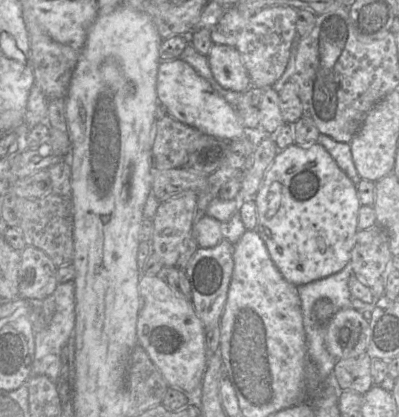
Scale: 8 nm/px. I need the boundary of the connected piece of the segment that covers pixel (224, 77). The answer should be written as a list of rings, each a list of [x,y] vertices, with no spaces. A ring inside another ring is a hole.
[[[213,43],[207,57],[215,79],[224,88],[238,92],[249,89],[250,76],[235,47]]]

